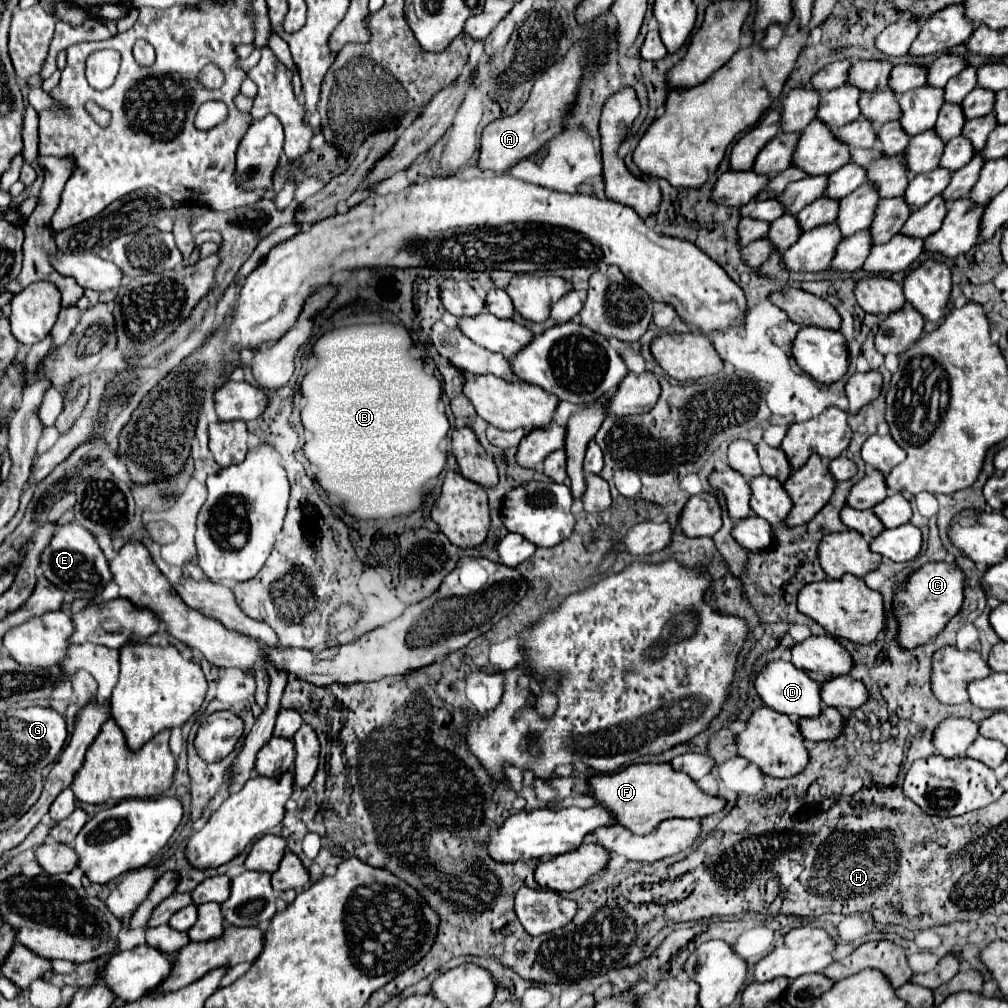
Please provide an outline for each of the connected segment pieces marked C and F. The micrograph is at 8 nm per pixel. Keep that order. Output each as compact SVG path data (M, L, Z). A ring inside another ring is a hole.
M929 562L911 572L893 592L891 610L897 618L897 644L903 650L915 650L937 636L945 624L959 612L963 600L963 576L955 564Z
M631 764L613 774L591 776L587 782L591 796L609 810L617 824L635 832L649 834L661 820L667 818L705 818L725 808L725 800L705 796L705 792L683 772L675 772L669 764Z

